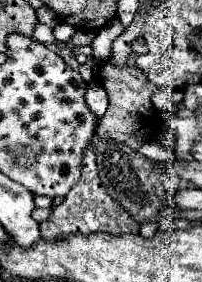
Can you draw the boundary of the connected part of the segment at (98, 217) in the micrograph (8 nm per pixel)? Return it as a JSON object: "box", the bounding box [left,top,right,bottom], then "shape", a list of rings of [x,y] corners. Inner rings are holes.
{"box":[40,148,140,240],"shape":[[[86,148],[86,152],[84,152],[84,168],[82,168],[80,182],[66,194],[64,202],[52,210],[50,220],[40,224],[40,234],[42,234],[42,238],[48,238],[48,240],[62,238],[62,236],[68,236],[74,232],[80,232],[80,234],[94,234],[94,232],[134,234],[138,230],[140,230],[140,224],[128,212],[124,212],[124,208],[118,202],[114,202],[108,196],[106,188],[102,186],[100,178],[98,178],[96,156],[94,156],[92,148]]]}

